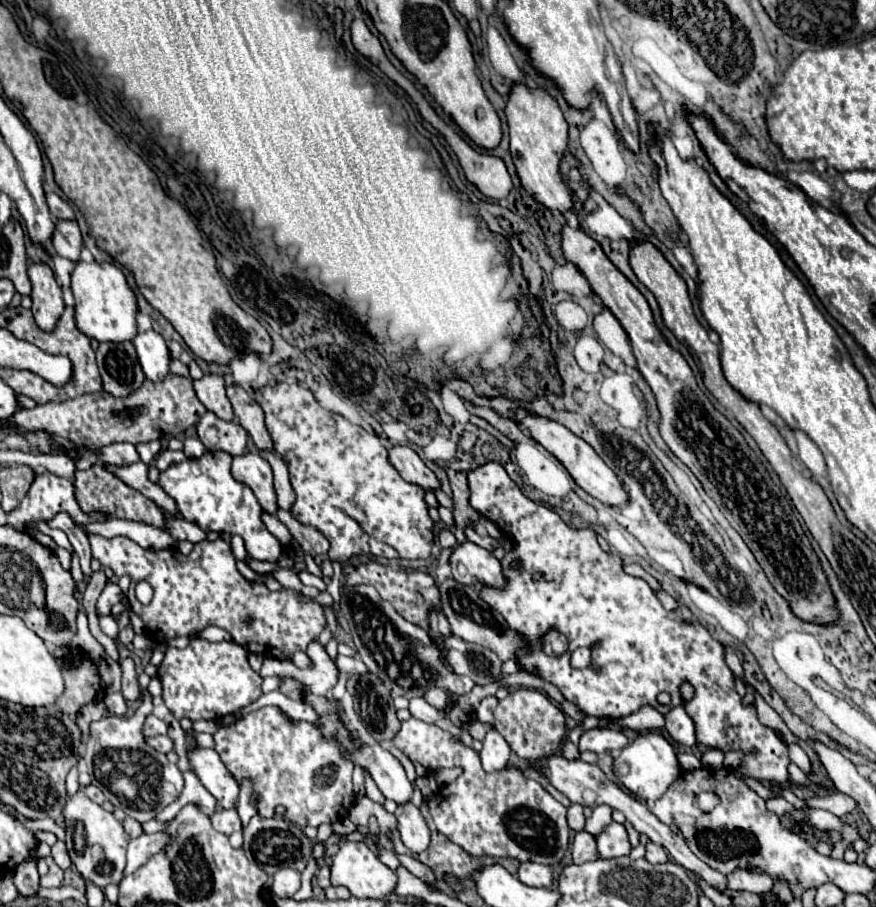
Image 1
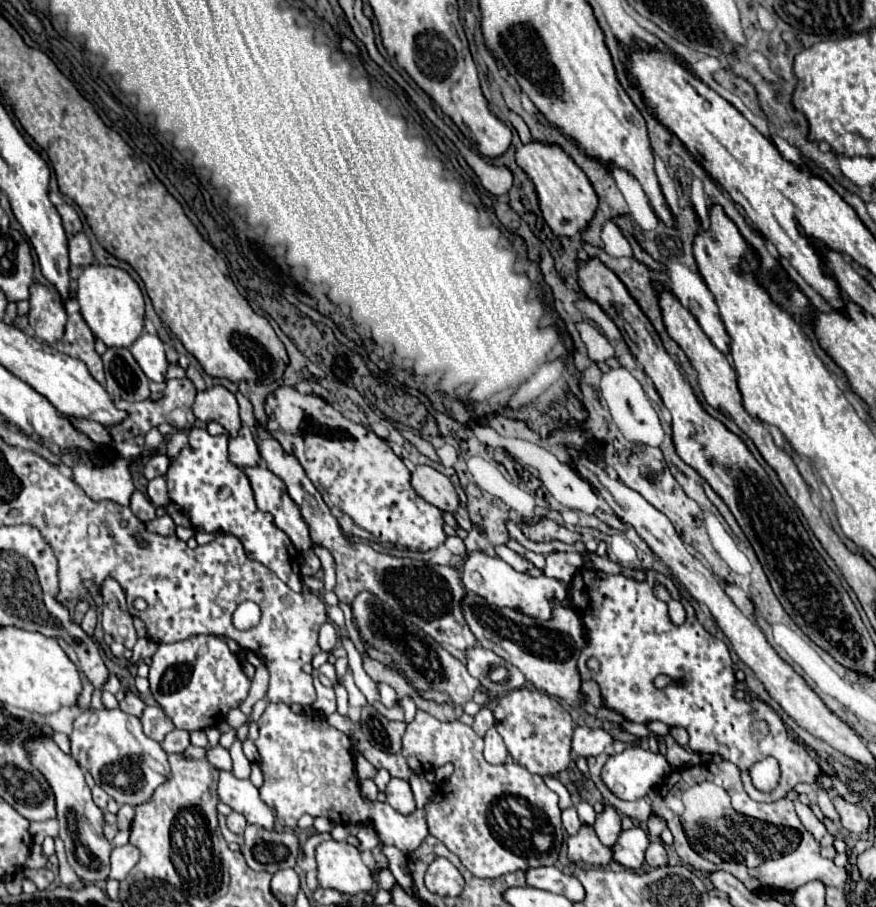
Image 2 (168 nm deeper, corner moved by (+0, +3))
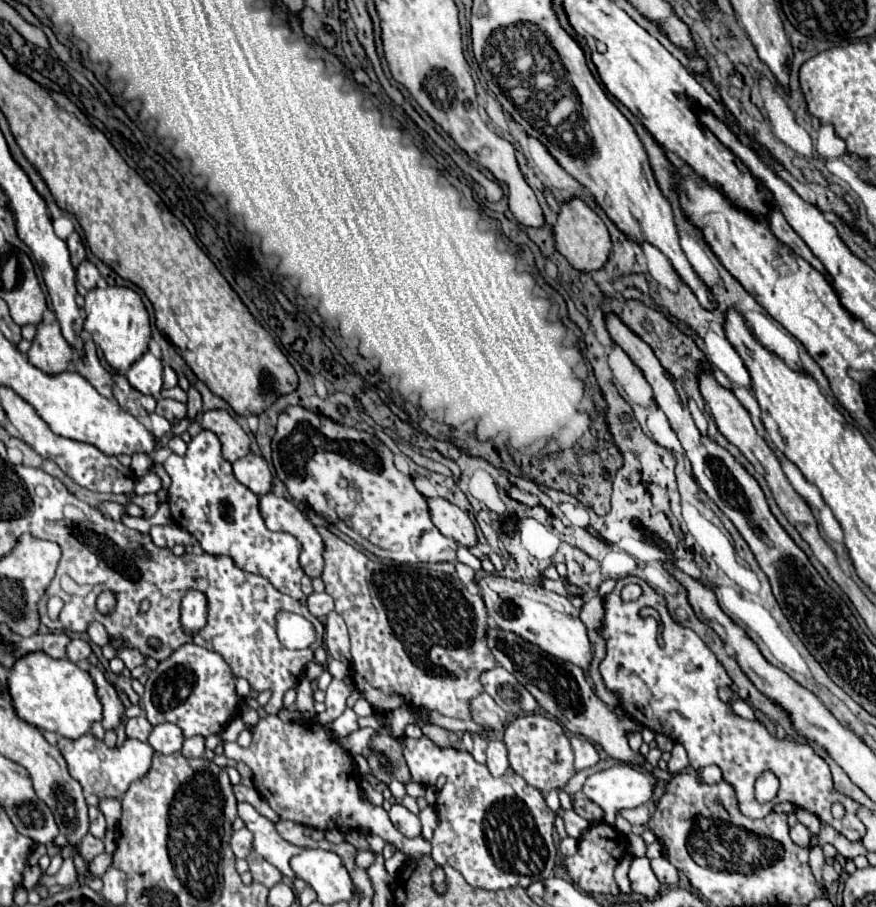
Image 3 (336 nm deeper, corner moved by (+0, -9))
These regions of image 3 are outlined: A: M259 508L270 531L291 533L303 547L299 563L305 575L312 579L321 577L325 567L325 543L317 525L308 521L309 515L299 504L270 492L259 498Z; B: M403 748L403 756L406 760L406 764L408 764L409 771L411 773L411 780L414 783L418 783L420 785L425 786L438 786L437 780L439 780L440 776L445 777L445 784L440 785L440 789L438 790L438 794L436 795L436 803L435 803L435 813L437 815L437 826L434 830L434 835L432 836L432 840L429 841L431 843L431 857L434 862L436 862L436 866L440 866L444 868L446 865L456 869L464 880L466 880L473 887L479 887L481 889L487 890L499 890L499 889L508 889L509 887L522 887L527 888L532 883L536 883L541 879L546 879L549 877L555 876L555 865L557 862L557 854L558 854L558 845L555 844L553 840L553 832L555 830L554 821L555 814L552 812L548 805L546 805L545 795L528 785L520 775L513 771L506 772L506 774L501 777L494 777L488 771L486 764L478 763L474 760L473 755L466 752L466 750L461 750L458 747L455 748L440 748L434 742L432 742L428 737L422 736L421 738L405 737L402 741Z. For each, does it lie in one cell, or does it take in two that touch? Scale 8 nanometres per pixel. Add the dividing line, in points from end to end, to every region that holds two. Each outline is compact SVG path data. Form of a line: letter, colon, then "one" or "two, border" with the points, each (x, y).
A: one
B: one

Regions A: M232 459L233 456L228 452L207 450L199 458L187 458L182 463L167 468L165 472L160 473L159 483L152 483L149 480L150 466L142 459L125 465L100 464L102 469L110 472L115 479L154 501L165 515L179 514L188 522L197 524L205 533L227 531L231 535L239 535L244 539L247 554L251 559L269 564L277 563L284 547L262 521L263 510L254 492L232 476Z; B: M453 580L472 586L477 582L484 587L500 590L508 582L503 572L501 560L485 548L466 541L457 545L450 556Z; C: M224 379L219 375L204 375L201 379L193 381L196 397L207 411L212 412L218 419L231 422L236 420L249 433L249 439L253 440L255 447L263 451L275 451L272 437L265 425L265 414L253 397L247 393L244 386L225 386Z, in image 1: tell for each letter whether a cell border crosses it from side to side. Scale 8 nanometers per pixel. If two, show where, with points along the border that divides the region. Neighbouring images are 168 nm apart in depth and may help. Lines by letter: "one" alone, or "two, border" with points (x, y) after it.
A: two, border (159, 483), (161, 488), (173, 499), (178, 513)
B: one
C: two, border (227, 386), (226, 395), (232, 406), (235, 419)

